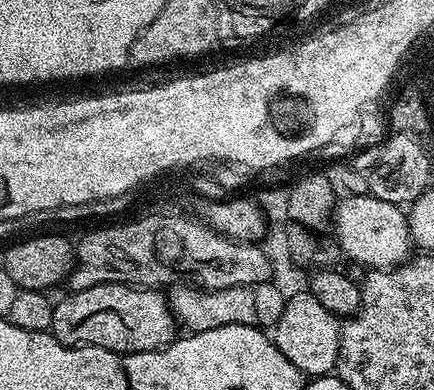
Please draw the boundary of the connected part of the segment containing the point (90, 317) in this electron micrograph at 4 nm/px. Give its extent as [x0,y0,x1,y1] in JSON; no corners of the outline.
[50,282,178,354]

